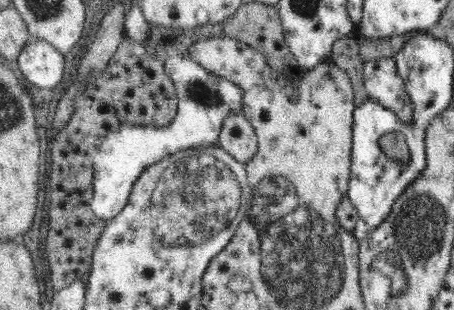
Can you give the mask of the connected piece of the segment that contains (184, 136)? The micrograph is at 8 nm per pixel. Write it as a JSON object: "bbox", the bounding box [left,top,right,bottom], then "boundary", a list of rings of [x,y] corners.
{"bbox":[91,53,243,221],"boundary":[[[161,53],[161,60],[163,60],[163,68],[167,69],[168,76],[171,76],[173,85],[175,85],[176,97],[178,100],[175,118],[165,128],[151,128],[139,123],[139,126],[133,126],[132,123],[124,124],[118,128],[112,129],[106,138],[102,140],[100,148],[92,162],[93,164],[93,178],[92,178],[92,198],[91,210],[104,221],[109,221],[115,218],[123,207],[129,202],[129,196],[135,180],[145,172],[147,166],[163,160],[165,156],[175,154],[181,150],[195,148],[197,146],[211,146],[211,144],[218,144],[219,134],[223,122],[228,115],[234,111],[242,111],[242,96],[243,91],[239,85],[228,81],[226,78],[220,77],[215,73],[209,72],[199,63],[195,62],[189,56],[182,56],[179,54]]]}

